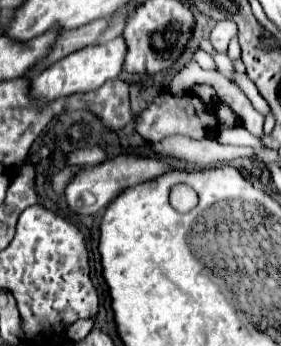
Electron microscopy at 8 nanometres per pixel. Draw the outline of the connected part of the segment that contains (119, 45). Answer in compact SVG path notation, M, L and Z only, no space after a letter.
M117 37L105 45L85 47L81 51L67 55L65 59L61 59L57 63L53 63L51 67L43 69L37 77L33 77L29 83L29 93L31 93L31 97L35 97L43 103L53 103L59 97L69 97L73 93L87 93L87 91L99 89L105 81L119 77L119 73L123 71L123 59L125 59L125 43L121 37Z

